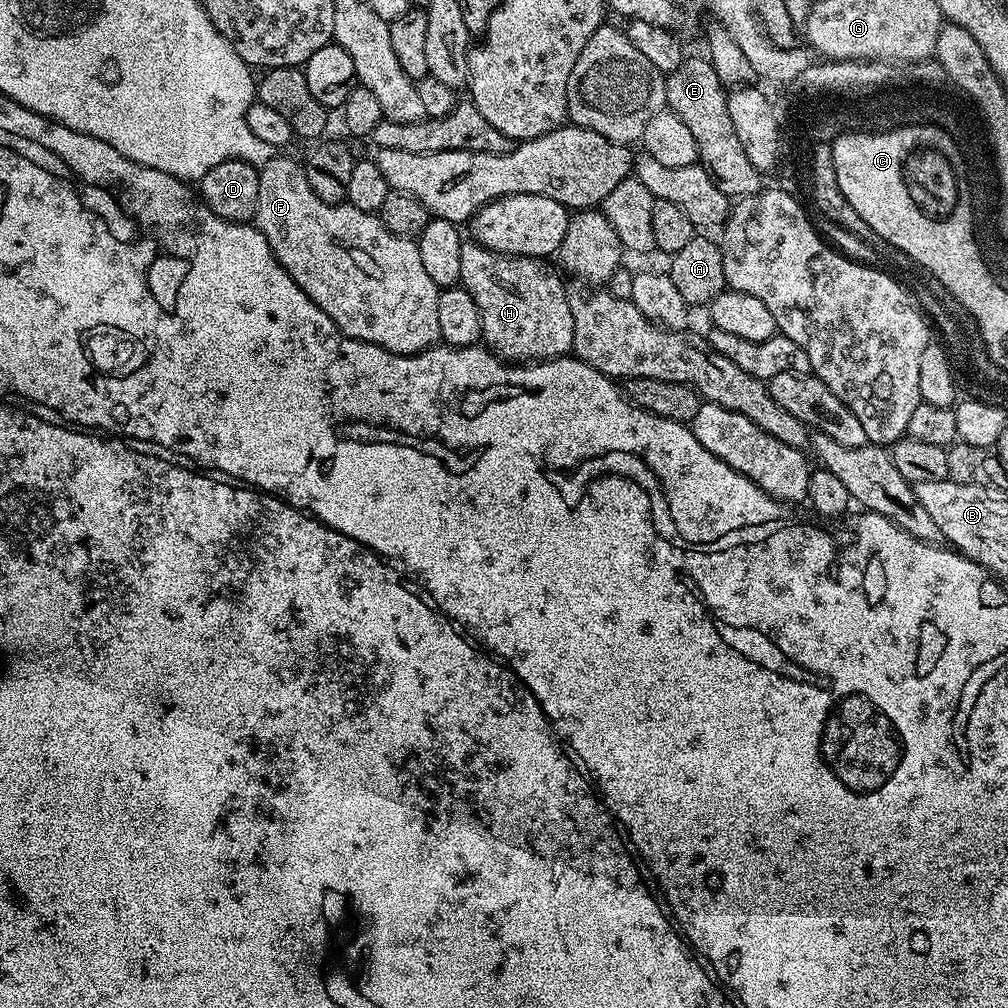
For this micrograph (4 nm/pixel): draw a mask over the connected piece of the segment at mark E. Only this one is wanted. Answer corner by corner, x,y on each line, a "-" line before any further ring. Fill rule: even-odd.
688,58
678,70
670,73
666,80
666,104
671,112
682,118
682,122
686,122
686,126
690,126
690,134
694,134
694,142
700,151
699,163
711,172
722,194
739,198
761,191
761,169
753,166
746,150
742,150
742,142
738,142
732,112
728,108
728,92
711,60

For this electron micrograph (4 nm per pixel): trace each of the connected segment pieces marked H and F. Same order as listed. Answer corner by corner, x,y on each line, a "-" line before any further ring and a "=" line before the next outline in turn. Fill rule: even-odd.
472,242
470,246
461,247
462,270
460,284
474,298
478,305
478,314
482,318
483,347
505,362
539,362
557,360
572,352
574,334
568,311
569,289
564,289
560,281
561,273
551,268
549,261
534,256
504,256
489,248
482,248
=
288,154
273,155
272,159
267,160
259,169
260,185
258,186
258,206
256,207
254,224
264,235
266,242
270,242
270,250
277,262
284,267
286,274
290,274
290,278
294,278
294,282
298,282
301,290
334,321
338,330
342,330
350,338
377,344
399,356
412,356
415,352
425,352
426,349
433,347
440,340
440,331
438,330
440,287
434,282
434,278
430,278
430,274
426,274
426,270
422,266
422,254
418,250
416,240
406,236
395,236
394,233
385,228
379,215
358,210
347,202
331,204
318,198
318,194
310,186
308,173
303,163
299,159
291,160
290,157
284,155

